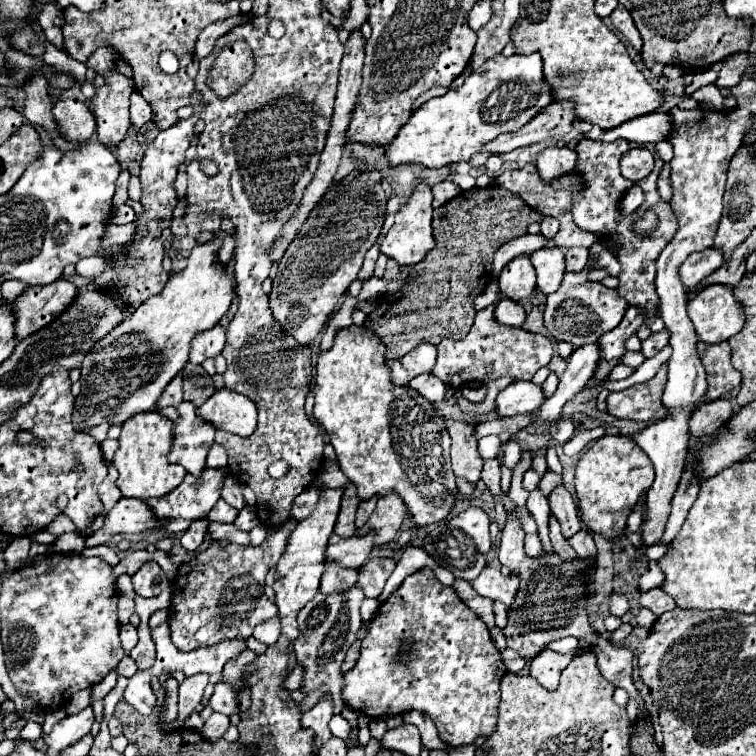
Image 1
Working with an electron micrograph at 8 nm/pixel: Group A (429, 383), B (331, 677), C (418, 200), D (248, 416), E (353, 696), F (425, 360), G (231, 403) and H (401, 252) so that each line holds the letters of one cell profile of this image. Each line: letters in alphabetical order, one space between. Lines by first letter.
A
B
C H
D G
E
F

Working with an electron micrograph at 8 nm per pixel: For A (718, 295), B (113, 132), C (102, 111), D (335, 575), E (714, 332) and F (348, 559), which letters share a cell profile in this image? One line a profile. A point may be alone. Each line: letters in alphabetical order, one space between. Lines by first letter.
A E
B C
D
F

